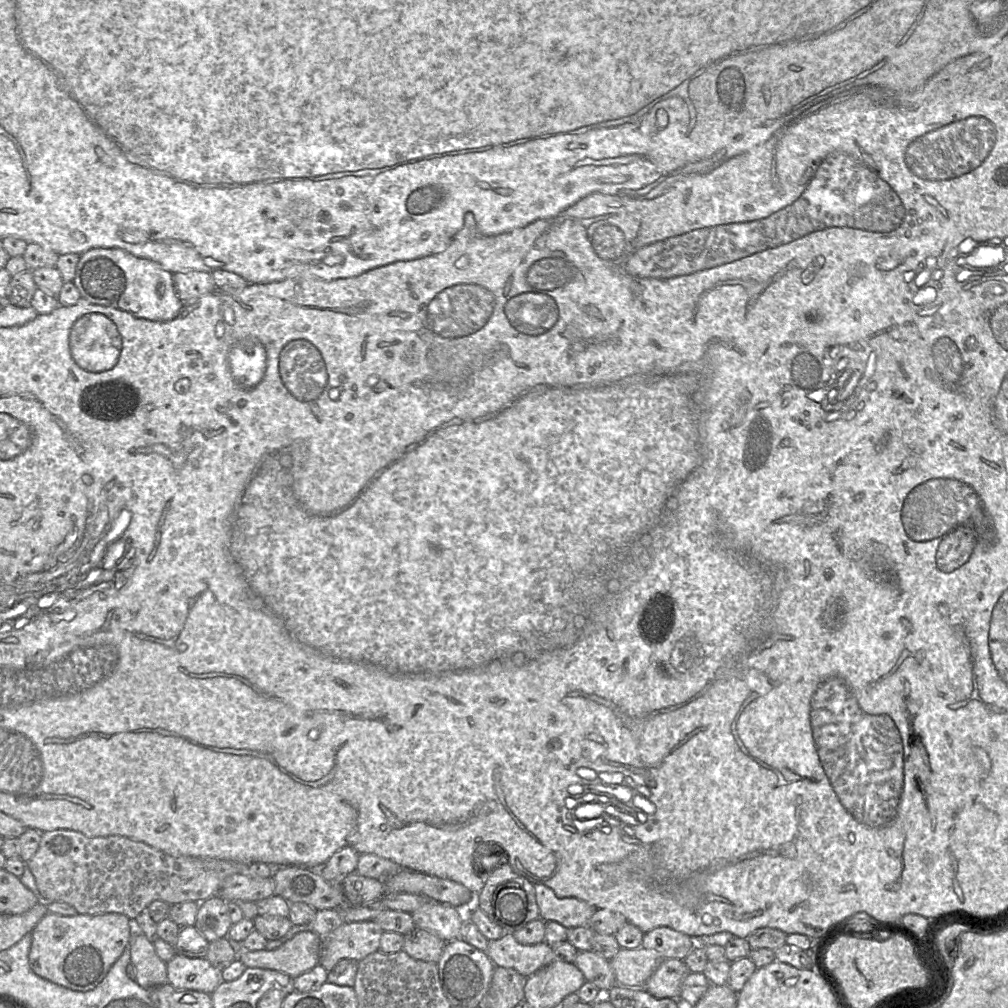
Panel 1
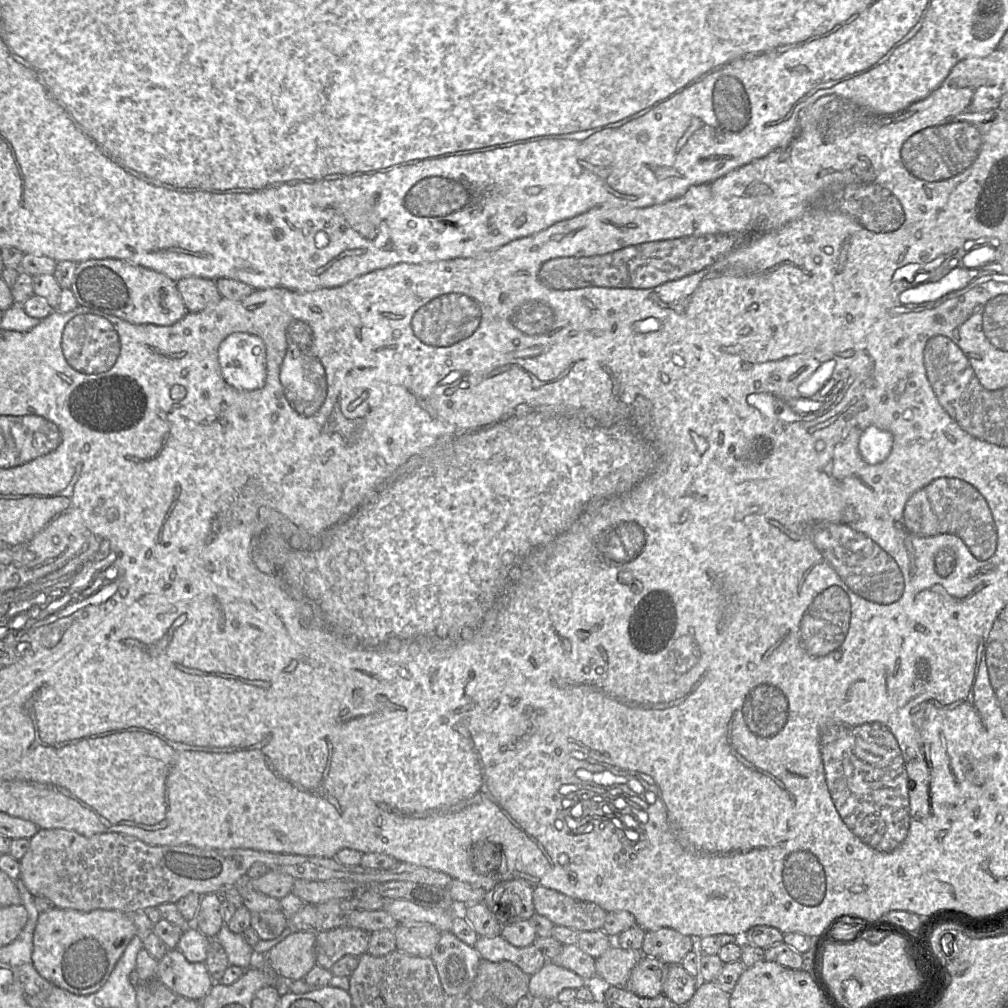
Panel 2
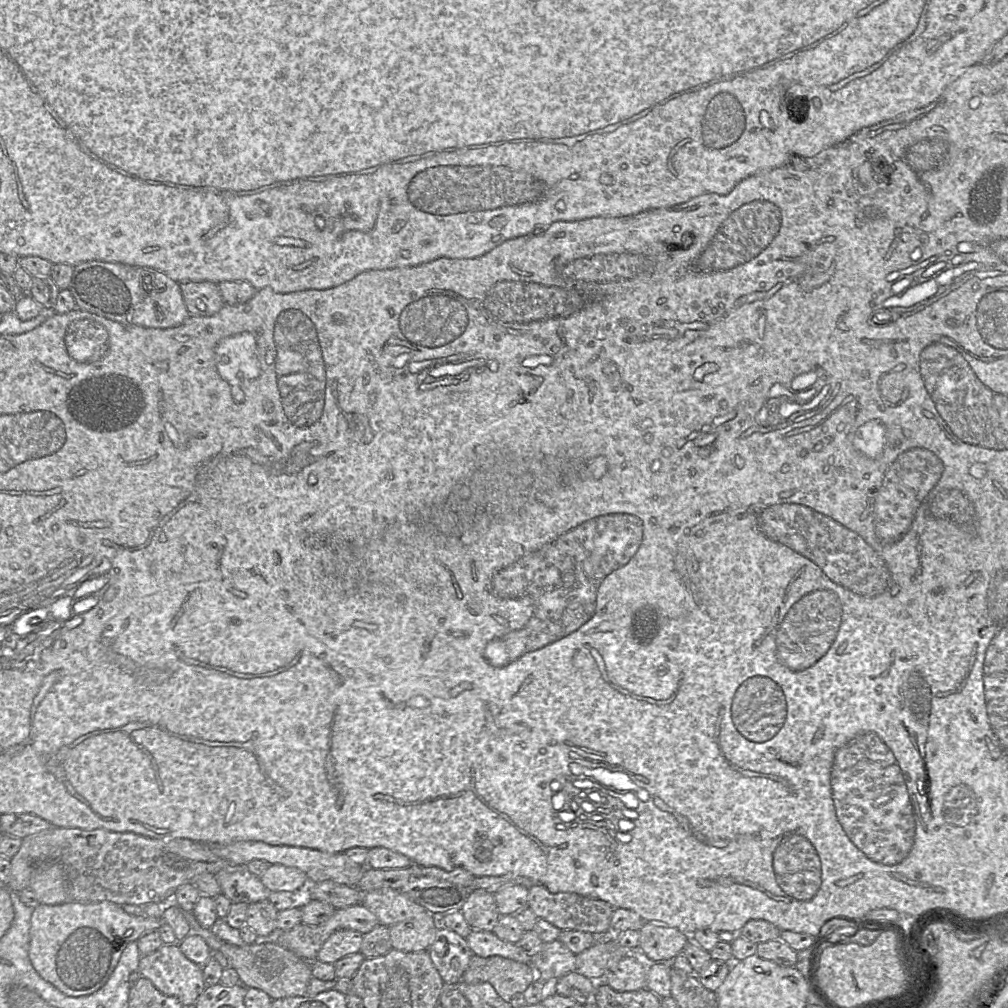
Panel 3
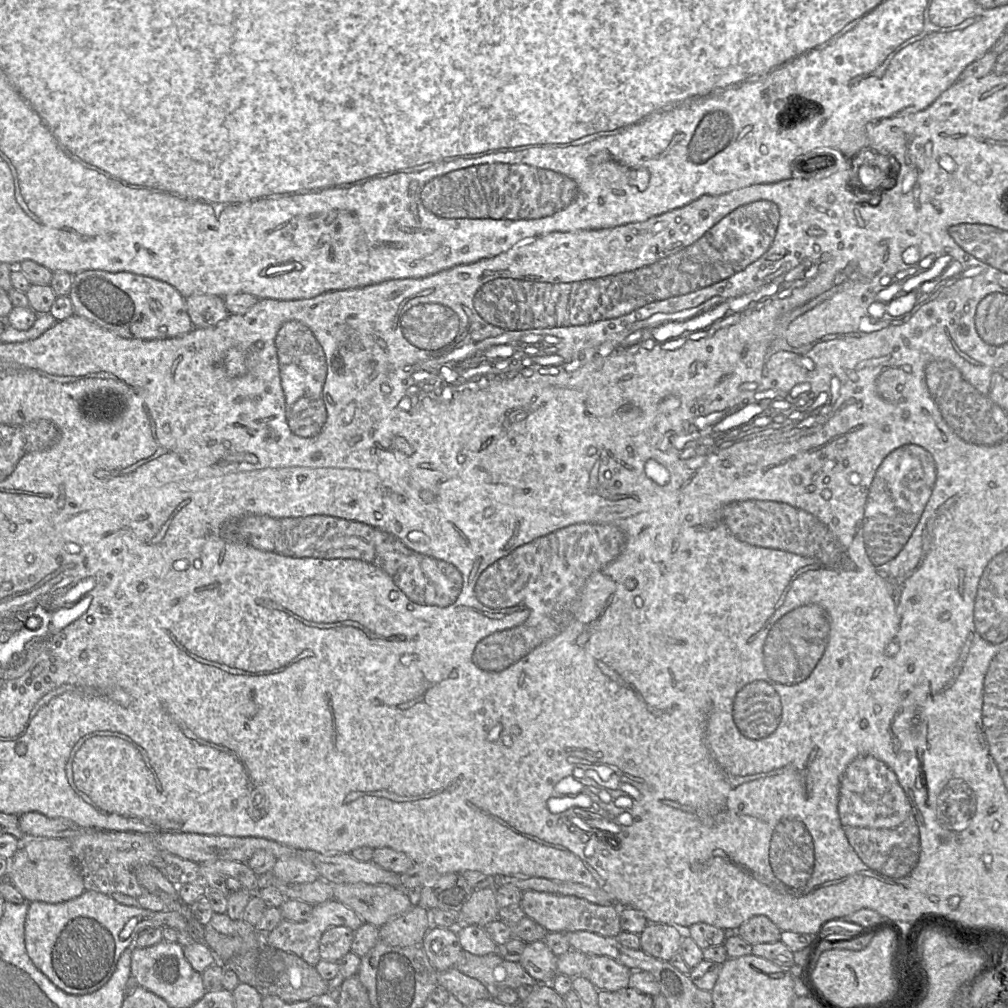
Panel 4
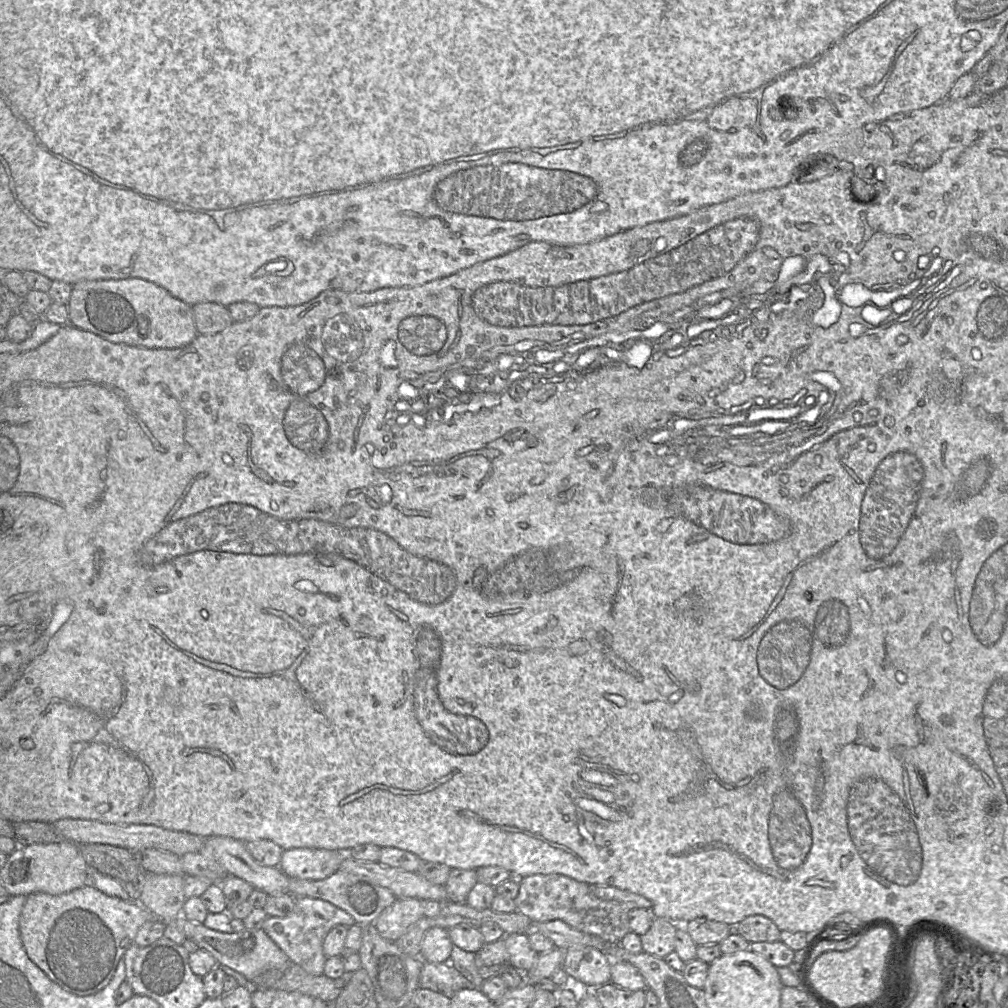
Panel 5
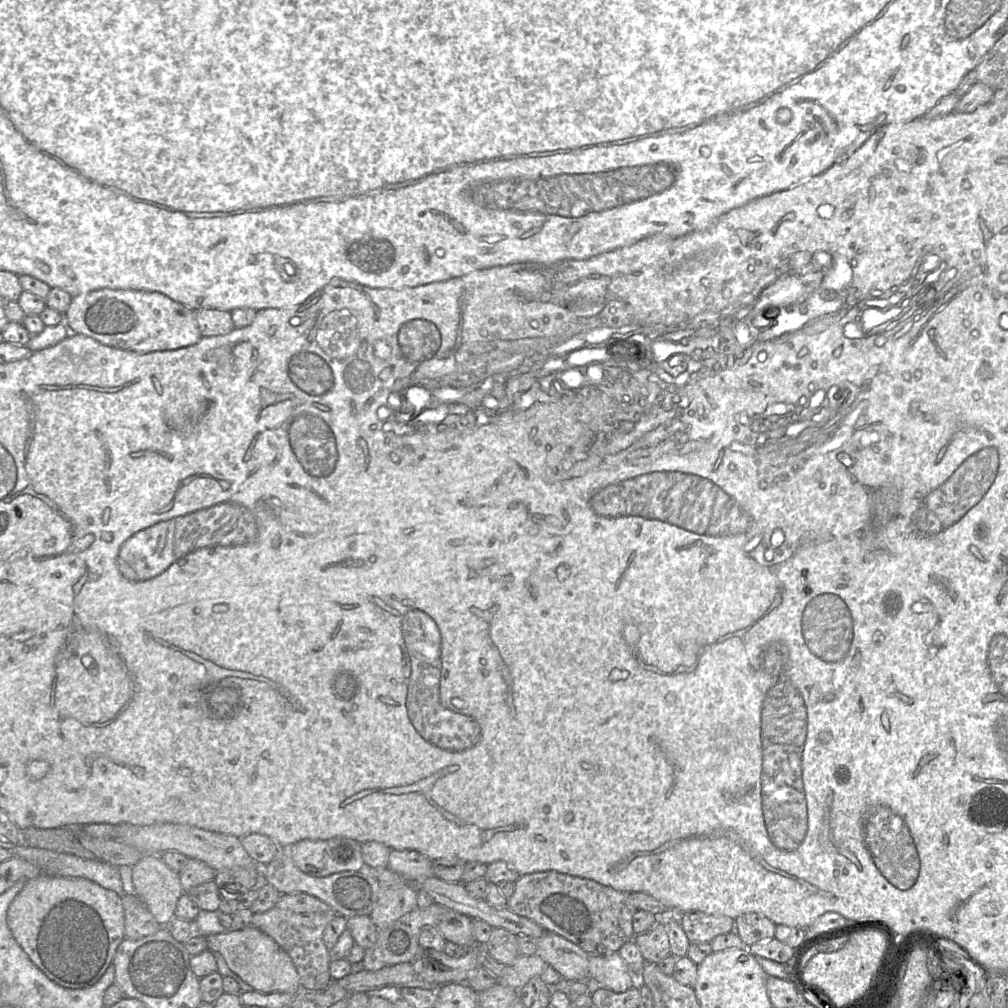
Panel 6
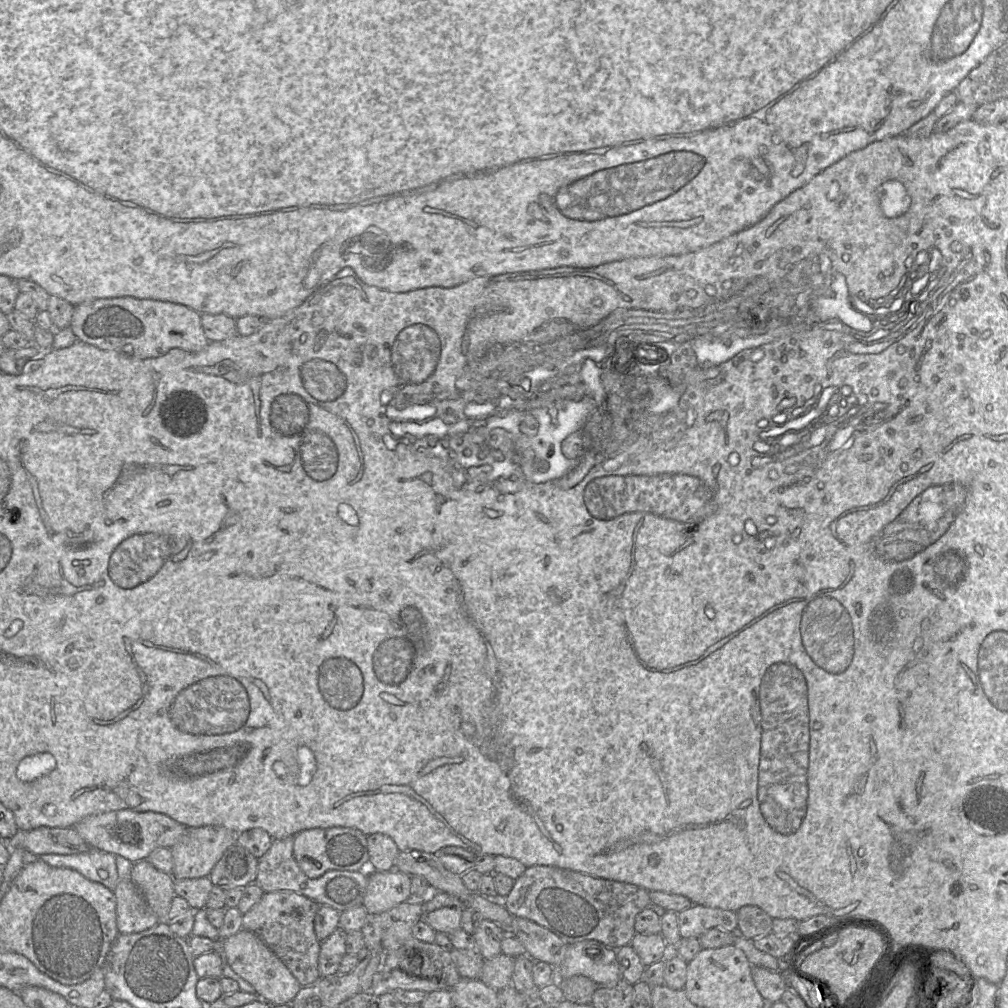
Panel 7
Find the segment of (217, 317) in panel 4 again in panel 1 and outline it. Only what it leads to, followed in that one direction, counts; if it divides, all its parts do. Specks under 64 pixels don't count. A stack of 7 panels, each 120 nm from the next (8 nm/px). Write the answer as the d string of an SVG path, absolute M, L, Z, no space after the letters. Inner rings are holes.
M187 271L173 274L174 285L180 300L193 303L216 288L211 272Z

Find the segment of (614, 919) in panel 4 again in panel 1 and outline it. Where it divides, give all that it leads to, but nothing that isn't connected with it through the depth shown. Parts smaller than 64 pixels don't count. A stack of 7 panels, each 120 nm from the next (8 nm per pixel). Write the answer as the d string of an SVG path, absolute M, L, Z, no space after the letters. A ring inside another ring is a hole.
M535 884L540 917L545 922L555 921L564 927L588 926L595 913L594 906L575 897L559 897L544 884Z

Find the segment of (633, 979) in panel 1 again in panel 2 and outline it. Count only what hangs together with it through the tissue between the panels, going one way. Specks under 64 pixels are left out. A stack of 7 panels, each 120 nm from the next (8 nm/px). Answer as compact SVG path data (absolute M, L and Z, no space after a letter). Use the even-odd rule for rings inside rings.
M614 943L595 959L595 973L607 985L624 987L642 957L641 951L627 950Z

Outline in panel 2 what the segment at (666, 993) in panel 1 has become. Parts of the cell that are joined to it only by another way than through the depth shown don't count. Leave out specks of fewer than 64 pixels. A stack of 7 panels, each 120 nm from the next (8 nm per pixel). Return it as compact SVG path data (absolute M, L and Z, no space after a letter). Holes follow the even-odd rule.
M642 955L639 962L631 971L630 977L625 985L625 988L634 994L644 998L655 998L663 994L662 986L666 979L667 966L671 964L664 964L656 958Z

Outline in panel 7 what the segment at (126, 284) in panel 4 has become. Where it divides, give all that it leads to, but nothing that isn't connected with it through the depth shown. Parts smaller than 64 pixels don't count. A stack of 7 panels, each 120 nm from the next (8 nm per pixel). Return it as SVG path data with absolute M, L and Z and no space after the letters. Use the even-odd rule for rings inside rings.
M131 296L100 298L75 305L69 328L81 342L135 359L160 357L172 349L196 353L209 344L199 312L171 301Z

